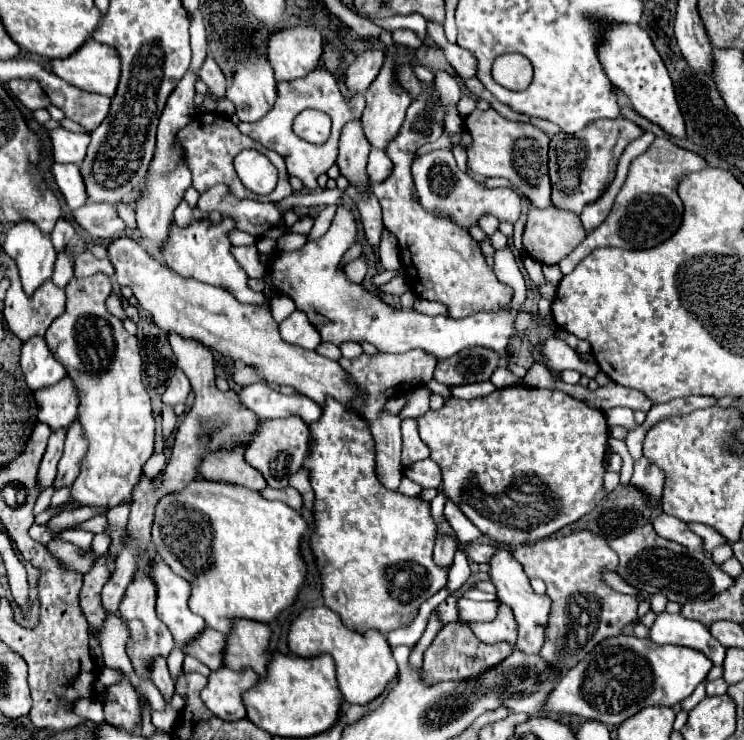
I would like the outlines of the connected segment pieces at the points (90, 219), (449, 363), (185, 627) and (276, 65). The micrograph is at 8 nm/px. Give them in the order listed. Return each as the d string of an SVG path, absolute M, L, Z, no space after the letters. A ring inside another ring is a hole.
M85 204L71 212L71 218L91 234L93 242L109 242L125 234L125 222L117 216L113 204Z
M465 348L459 354L437 362L435 380L443 382L445 386L485 382L491 378L499 362L501 356L491 348Z
M163 560L153 562L149 574L151 574L153 582L157 584L157 618L169 628L169 632L173 634L173 640L175 640L177 646L187 646L189 642L199 638L201 632L207 628L205 620L201 620L201 616L197 616L189 610L187 600L191 596L191 584L185 578L177 576Z
M289 26L269 36L267 54L277 80L295 80L319 64L321 56L319 26Z

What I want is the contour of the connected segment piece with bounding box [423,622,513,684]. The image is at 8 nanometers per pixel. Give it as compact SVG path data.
M453 622L453 624L447 624L437 634L433 644L425 650L425 654L423 654L423 676L431 684L441 682L441 680L465 680L465 678L471 678L471 676L485 672L489 666L501 662L511 652L513 652L513 648L509 644L505 644L505 642L483 644L473 636L469 624Z

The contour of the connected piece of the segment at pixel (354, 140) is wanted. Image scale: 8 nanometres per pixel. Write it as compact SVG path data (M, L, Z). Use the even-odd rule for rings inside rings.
M361 120L347 122L341 130L337 166L341 168L341 174L355 186L367 186L369 182L369 176L365 172L369 148L371 144L367 142Z

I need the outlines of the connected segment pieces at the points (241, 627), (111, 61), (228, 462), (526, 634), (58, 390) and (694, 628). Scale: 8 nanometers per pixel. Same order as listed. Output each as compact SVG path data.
M237 620L237 632L227 636L225 664L235 672L251 668L261 678L267 676L267 664L271 660L269 652L271 630L265 624L253 620Z
M89 40L77 56L53 60L51 66L57 76L63 76L63 80L69 80L73 86L109 98L115 96L121 76L121 58L115 48L95 40Z
M235 448L231 452L213 452L201 462L199 470L205 480L237 484L255 492L261 492L261 488L267 486L263 474L245 462L243 448Z
M499 548L497 556L493 556L493 560L489 562L491 566L491 580L495 582L497 586L497 596L499 596L499 602L511 606L513 614L515 614L515 620L517 620L517 628L519 628L519 640L517 640L517 648L521 652L539 652L541 646L543 646L543 640L545 640L545 626L547 626L547 620L549 620L549 610L551 610L551 600L549 596L541 596L541 594L535 594L533 588L529 586L529 578L525 576L521 564L517 564L517 560L513 560L511 552L505 550L505 548Z
M69 376L49 388L35 390L35 398L39 404L37 418L39 422L49 424L51 430L69 428L69 424L77 418L79 392Z
M663 612L649 630L649 640L655 644L685 642L685 646L703 652L715 666L723 664L725 648L707 632L709 628L697 620L687 620L681 614Z

